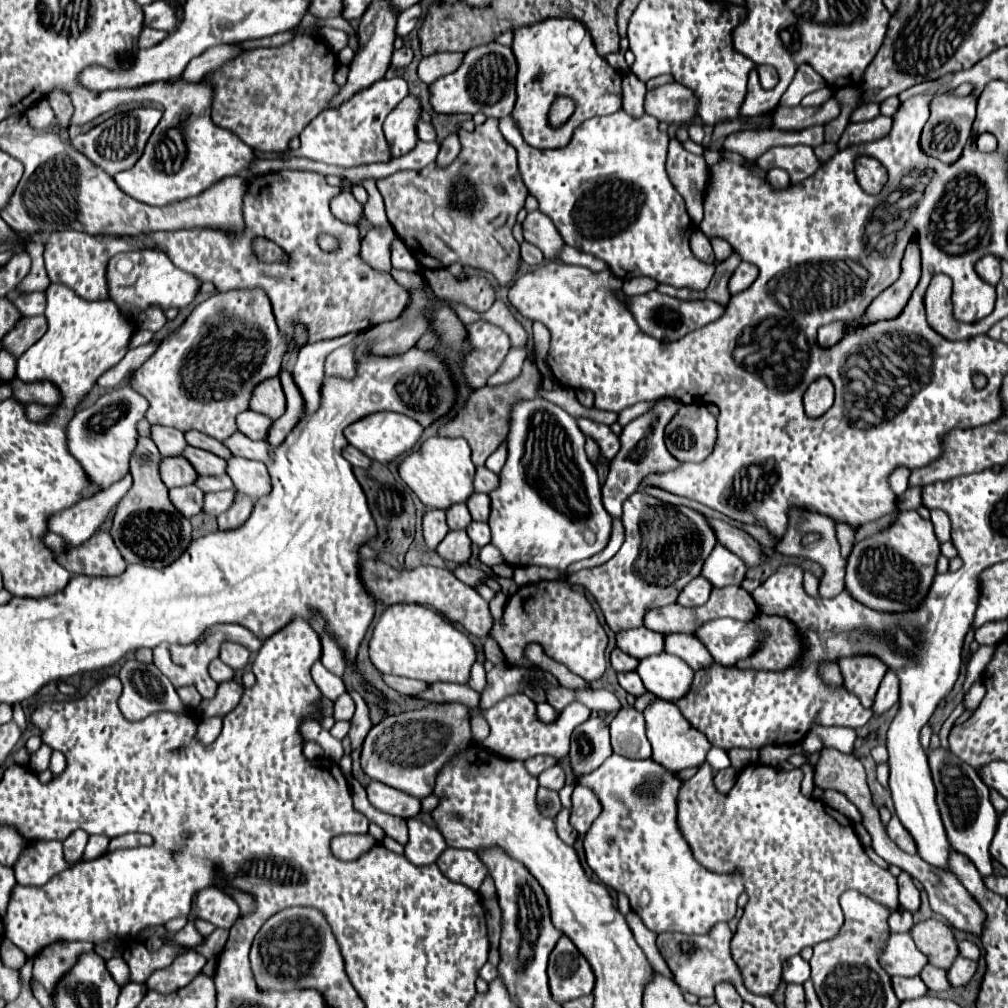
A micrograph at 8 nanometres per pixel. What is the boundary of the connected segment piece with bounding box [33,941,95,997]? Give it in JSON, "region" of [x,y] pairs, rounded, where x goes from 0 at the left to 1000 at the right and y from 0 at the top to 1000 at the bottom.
{"region":[[[55,936],[51,939],[45,939],[35,949],[33,957],[33,973],[39,975],[49,989],[55,987],[57,975],[70,963],[70,959],[76,955],[76,951],[88,943],[92,943],[92,936]]]}

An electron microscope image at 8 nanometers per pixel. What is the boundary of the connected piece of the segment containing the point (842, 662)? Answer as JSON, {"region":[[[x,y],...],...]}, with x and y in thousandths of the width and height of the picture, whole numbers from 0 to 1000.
{"region":[[[848,650],[840,654],[834,652],[830,654],[830,660],[836,670],[836,682],[840,682],[842,688],[848,688],[856,701],[864,701],[880,660],[866,650]]]}

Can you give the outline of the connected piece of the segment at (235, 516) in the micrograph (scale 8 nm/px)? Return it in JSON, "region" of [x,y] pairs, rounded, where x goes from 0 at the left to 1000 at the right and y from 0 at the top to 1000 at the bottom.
{"region":[[[237,491],[233,495],[233,503],[229,503],[229,507],[223,507],[221,511],[217,511],[217,527],[229,527],[239,523],[247,511],[251,507],[251,495],[247,495],[245,491]]]}

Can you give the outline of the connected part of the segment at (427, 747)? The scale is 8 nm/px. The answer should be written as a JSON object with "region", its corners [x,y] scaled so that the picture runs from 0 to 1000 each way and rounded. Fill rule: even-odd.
{"region":[[[453,697],[428,699],[416,705],[402,705],[370,719],[358,745],[360,765],[376,777],[420,793],[430,787],[434,765],[439,757],[463,737],[469,737],[465,725],[465,701]],[[436,703],[436,705],[430,705]]]}

